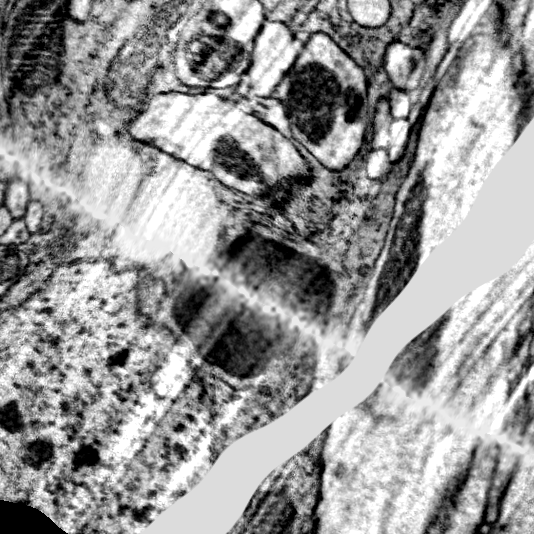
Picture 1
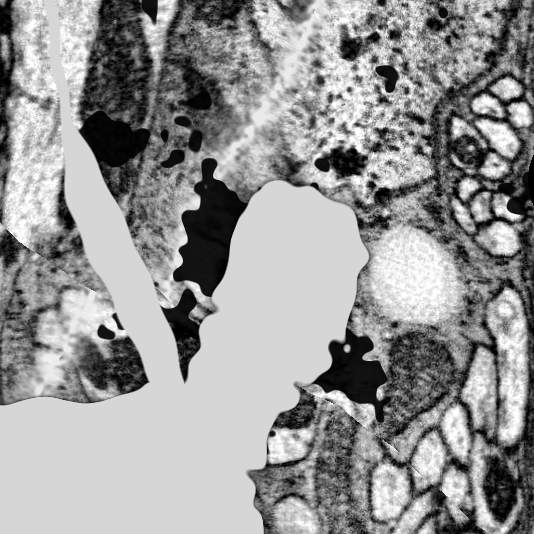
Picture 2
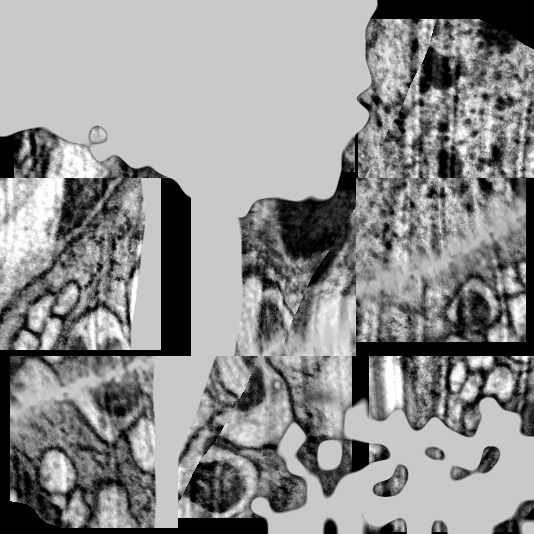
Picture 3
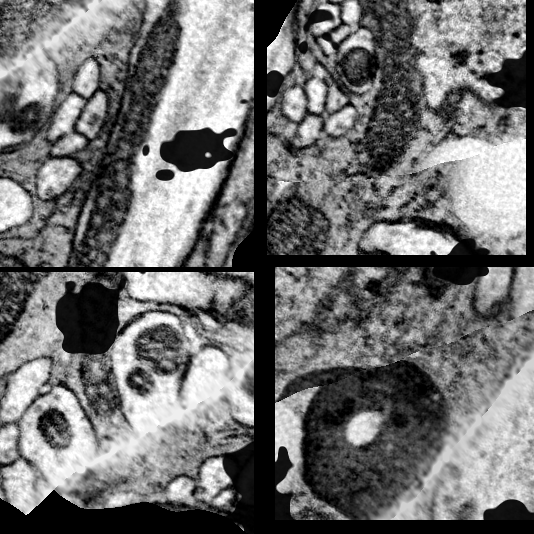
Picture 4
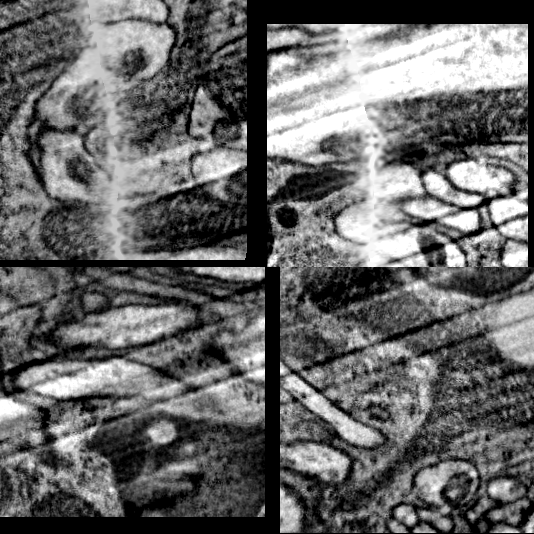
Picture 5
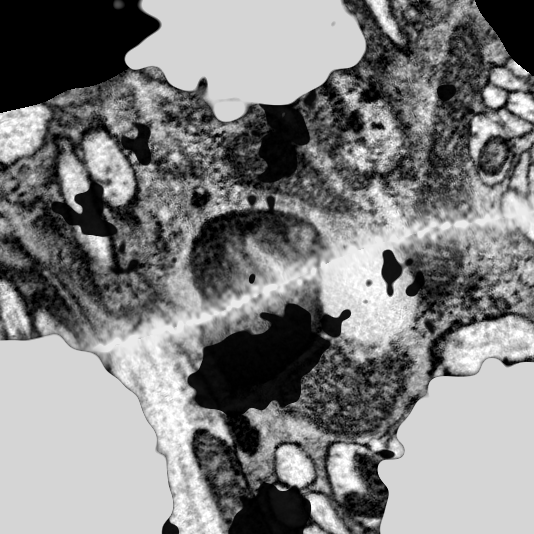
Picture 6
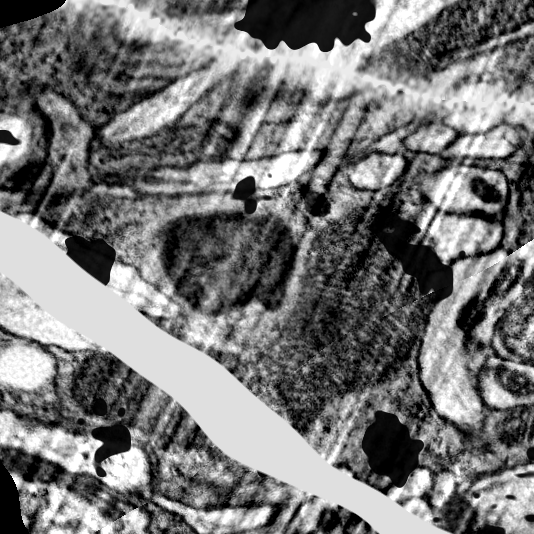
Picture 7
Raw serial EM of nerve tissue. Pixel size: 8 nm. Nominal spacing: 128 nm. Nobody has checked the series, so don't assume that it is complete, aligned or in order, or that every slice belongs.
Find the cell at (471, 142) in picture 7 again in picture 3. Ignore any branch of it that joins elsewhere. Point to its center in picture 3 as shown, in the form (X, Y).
(54, 327)

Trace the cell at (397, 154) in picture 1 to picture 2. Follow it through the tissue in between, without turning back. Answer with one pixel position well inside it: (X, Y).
(47, 330)

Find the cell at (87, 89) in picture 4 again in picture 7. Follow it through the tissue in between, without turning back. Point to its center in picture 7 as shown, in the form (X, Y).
(376, 171)

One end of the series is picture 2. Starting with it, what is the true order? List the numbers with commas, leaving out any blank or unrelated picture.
2, 3, 1, 4, 6, 5, 7

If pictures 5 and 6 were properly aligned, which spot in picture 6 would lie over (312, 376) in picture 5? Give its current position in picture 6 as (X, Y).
(336, 77)

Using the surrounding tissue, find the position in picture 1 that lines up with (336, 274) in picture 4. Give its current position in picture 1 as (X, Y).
(147, 431)

